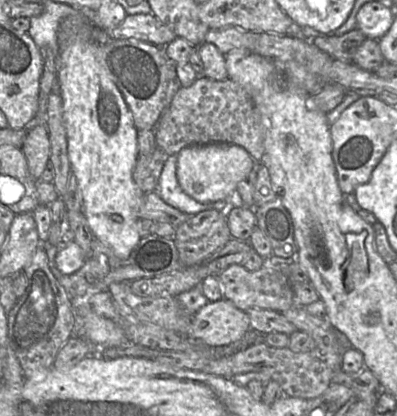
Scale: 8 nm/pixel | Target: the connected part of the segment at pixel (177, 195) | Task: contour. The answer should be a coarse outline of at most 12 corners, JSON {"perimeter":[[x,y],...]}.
{"perimeter":[[177,156],[167,158],[156,192],[192,216],[216,209],[227,218],[232,199],[201,203],[187,195],[176,176]]}

